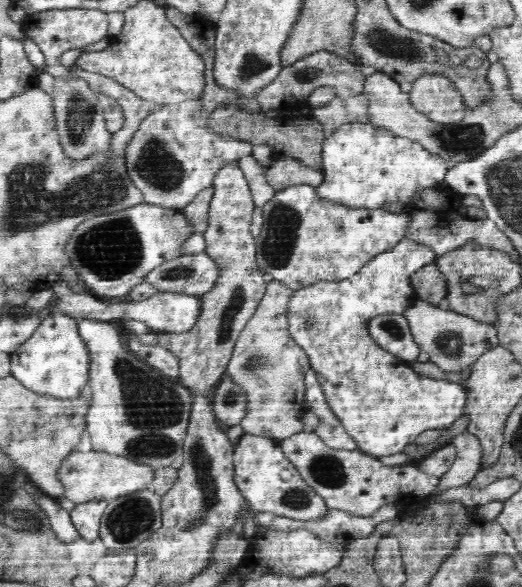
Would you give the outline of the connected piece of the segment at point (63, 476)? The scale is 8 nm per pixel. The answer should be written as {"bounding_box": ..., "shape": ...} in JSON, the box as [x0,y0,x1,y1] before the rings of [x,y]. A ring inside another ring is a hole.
{"bounding_box":[58,451,155,504],"shape":[[[96,451],[72,452],[60,464],[58,478],[63,482],[63,497],[67,497],[76,504],[92,500],[111,500],[150,487],[155,476],[155,468],[142,465],[140,462],[130,461],[127,457],[120,457],[108,452]]]}

